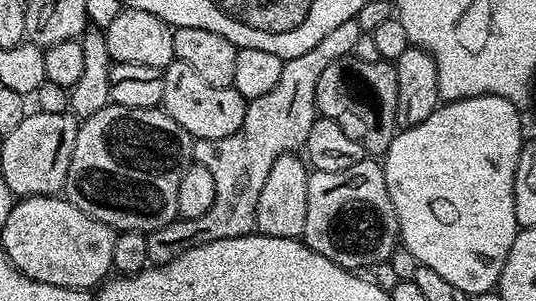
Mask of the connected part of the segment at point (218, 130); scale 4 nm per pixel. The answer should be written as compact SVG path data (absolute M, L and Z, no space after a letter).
M174 60L170 66L162 69L165 82L165 94L163 95L162 109L177 122L195 140L212 140L213 138L229 138L245 122L245 110L247 99L236 88L222 88L221 86L209 86L201 74L193 70L180 60Z

